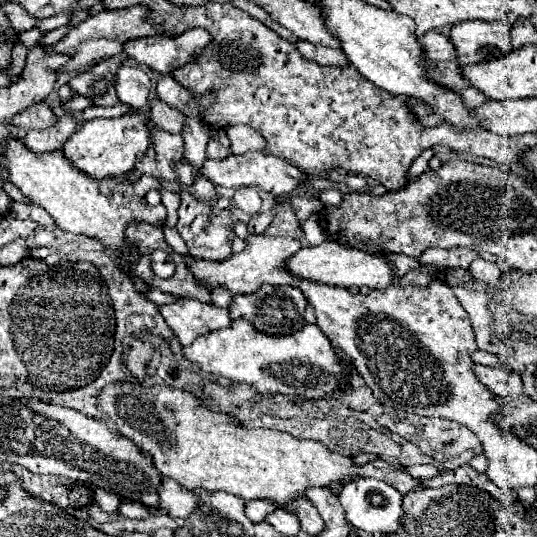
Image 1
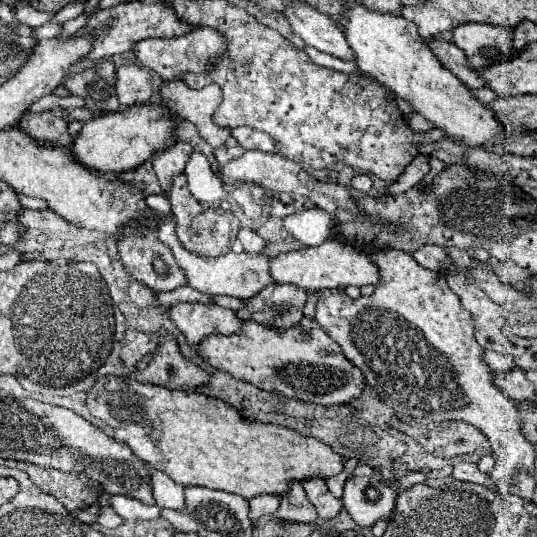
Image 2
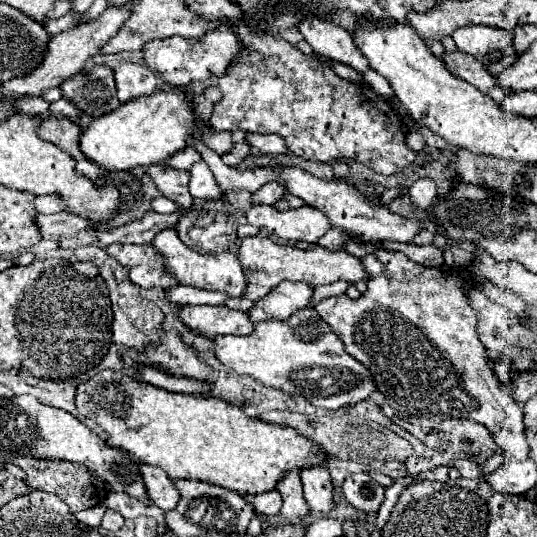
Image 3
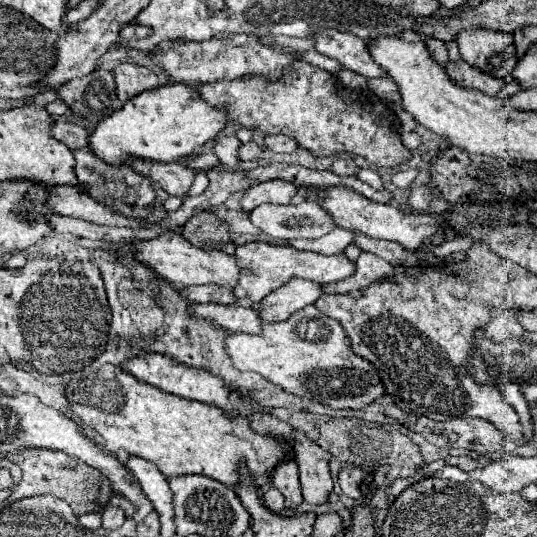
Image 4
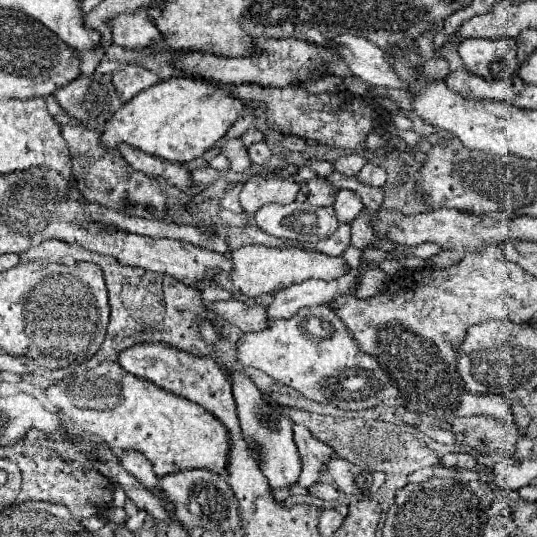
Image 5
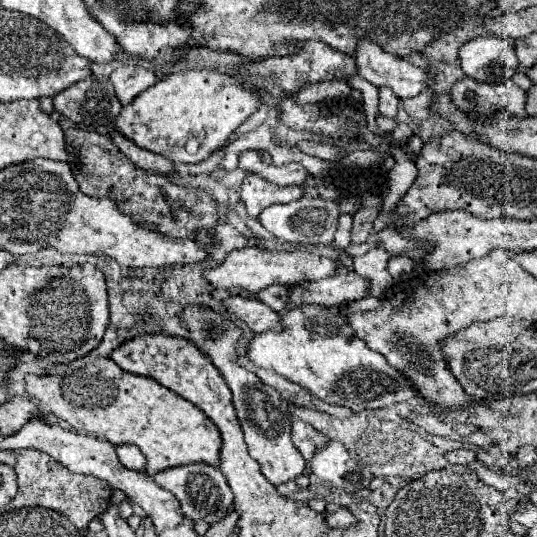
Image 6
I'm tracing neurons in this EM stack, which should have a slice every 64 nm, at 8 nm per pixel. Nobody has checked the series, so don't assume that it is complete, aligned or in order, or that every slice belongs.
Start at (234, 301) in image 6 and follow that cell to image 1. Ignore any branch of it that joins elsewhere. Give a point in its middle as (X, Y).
(188, 319)

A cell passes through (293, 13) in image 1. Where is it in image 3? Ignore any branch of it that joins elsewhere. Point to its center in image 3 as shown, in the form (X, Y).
(334, 42)

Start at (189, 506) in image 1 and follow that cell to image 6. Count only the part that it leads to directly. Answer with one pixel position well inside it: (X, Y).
(130, 456)

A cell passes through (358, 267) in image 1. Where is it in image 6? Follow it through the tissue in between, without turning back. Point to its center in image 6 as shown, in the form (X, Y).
(254, 269)

